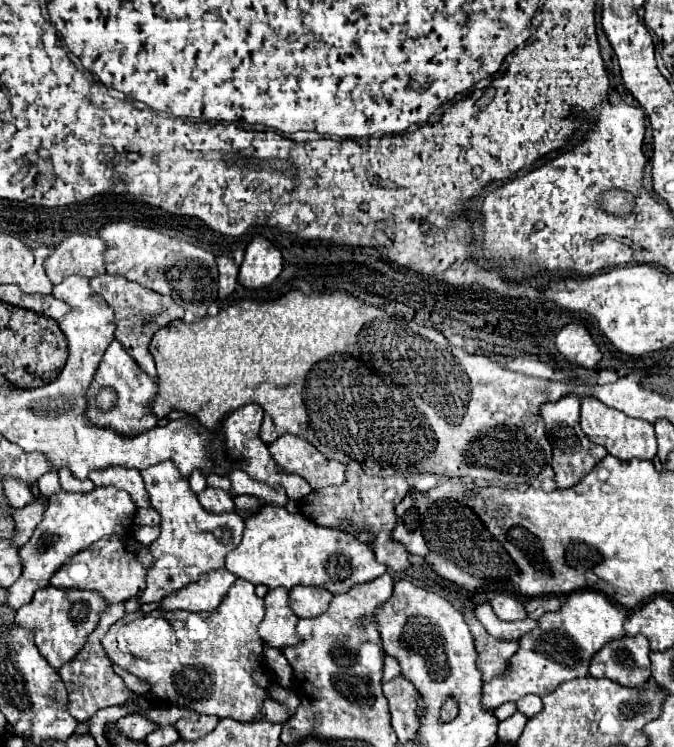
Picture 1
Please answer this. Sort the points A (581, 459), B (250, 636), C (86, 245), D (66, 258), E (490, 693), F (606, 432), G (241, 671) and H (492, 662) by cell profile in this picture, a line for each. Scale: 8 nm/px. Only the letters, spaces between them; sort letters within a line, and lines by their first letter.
A
B G
C D
E
F
H

